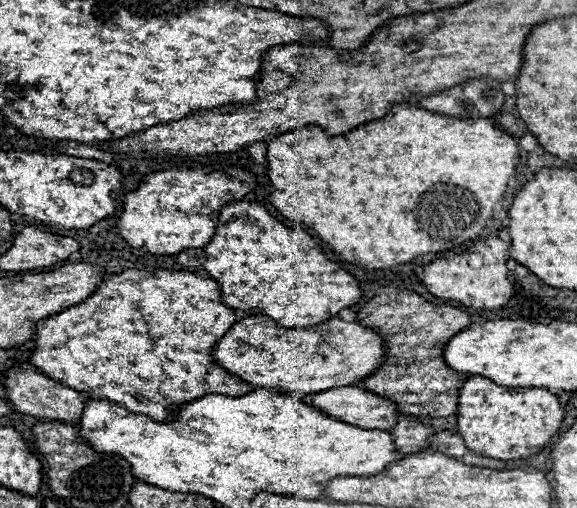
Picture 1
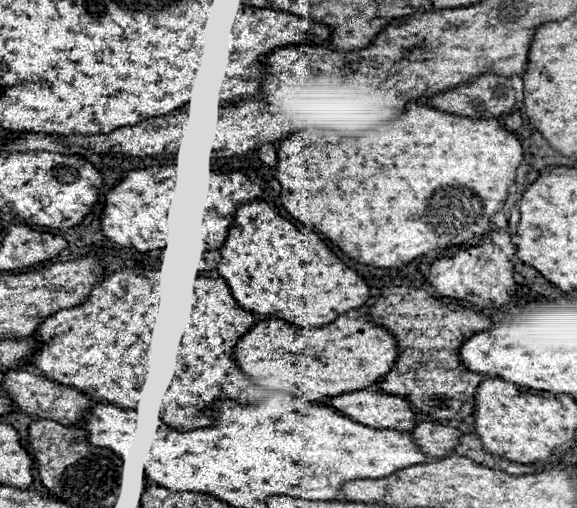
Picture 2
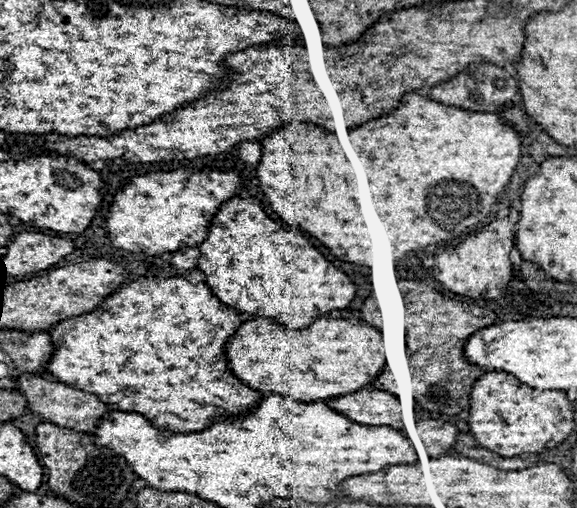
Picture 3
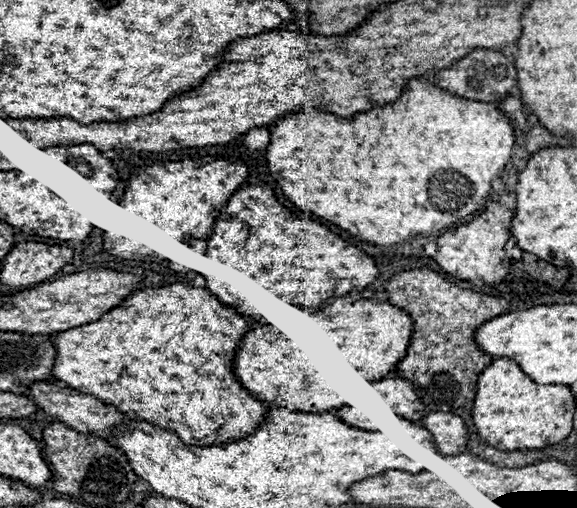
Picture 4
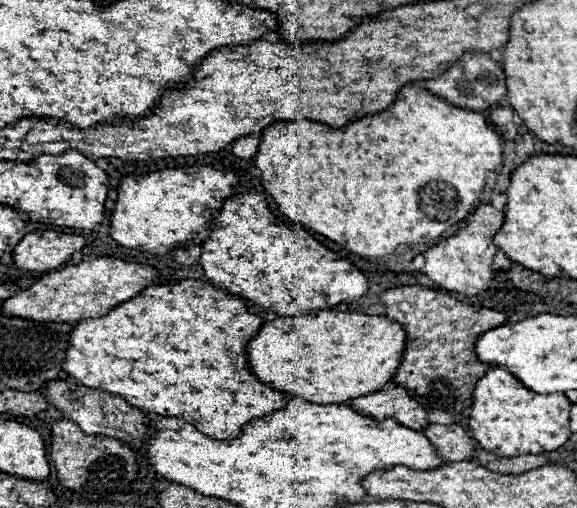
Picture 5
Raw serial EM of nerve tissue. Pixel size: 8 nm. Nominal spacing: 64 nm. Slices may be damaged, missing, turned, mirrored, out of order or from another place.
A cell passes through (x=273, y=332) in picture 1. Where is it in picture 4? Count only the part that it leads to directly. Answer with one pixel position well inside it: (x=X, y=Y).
(x=346, y=343)

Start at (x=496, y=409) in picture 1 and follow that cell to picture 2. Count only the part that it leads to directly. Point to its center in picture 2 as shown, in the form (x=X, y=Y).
(x=529, y=426)

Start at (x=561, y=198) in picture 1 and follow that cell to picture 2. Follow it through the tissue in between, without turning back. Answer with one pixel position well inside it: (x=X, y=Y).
(x=576, y=226)

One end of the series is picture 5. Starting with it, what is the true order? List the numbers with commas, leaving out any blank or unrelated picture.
5, 4, 3, 2, 1

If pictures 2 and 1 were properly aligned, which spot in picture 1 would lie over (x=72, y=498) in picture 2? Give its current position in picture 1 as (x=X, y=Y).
(x=83, y=500)

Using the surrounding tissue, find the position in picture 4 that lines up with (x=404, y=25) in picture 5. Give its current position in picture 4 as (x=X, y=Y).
(x=412, y=15)

